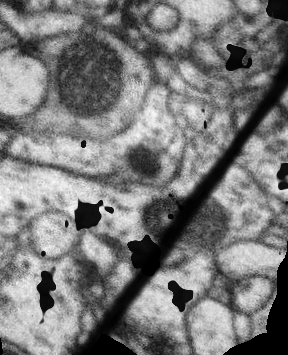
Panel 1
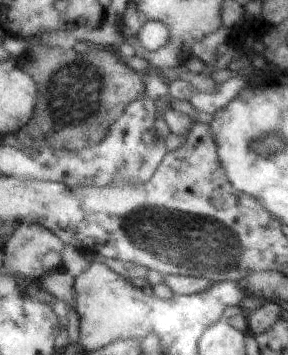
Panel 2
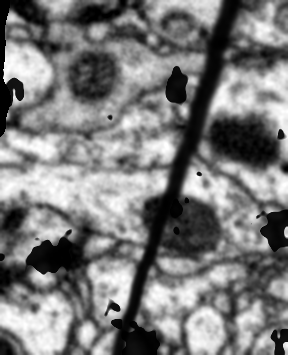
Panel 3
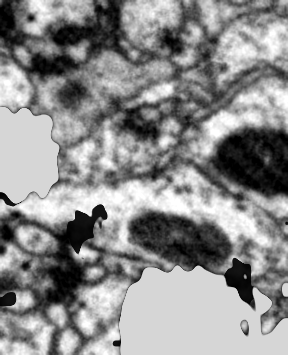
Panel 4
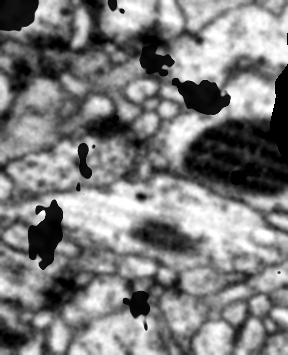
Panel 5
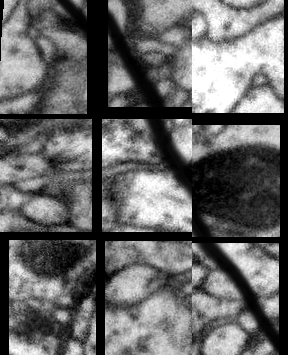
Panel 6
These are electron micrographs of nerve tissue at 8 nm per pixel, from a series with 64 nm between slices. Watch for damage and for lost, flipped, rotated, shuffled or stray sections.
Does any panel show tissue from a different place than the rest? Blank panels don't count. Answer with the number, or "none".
none

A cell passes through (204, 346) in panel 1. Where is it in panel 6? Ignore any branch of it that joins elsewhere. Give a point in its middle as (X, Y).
(222, 348)

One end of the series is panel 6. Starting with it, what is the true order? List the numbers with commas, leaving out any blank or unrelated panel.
6, 5, 4, 3, 2, 1

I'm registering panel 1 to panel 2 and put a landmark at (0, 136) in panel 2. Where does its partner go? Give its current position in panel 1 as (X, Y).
(7, 119)

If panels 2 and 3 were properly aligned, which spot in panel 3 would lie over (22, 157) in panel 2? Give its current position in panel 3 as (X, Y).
(40, 139)

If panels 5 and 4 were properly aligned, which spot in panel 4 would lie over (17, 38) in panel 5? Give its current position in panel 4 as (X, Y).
(36, 32)

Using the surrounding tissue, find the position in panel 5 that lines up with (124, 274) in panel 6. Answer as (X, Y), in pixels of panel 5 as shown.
(89, 281)

